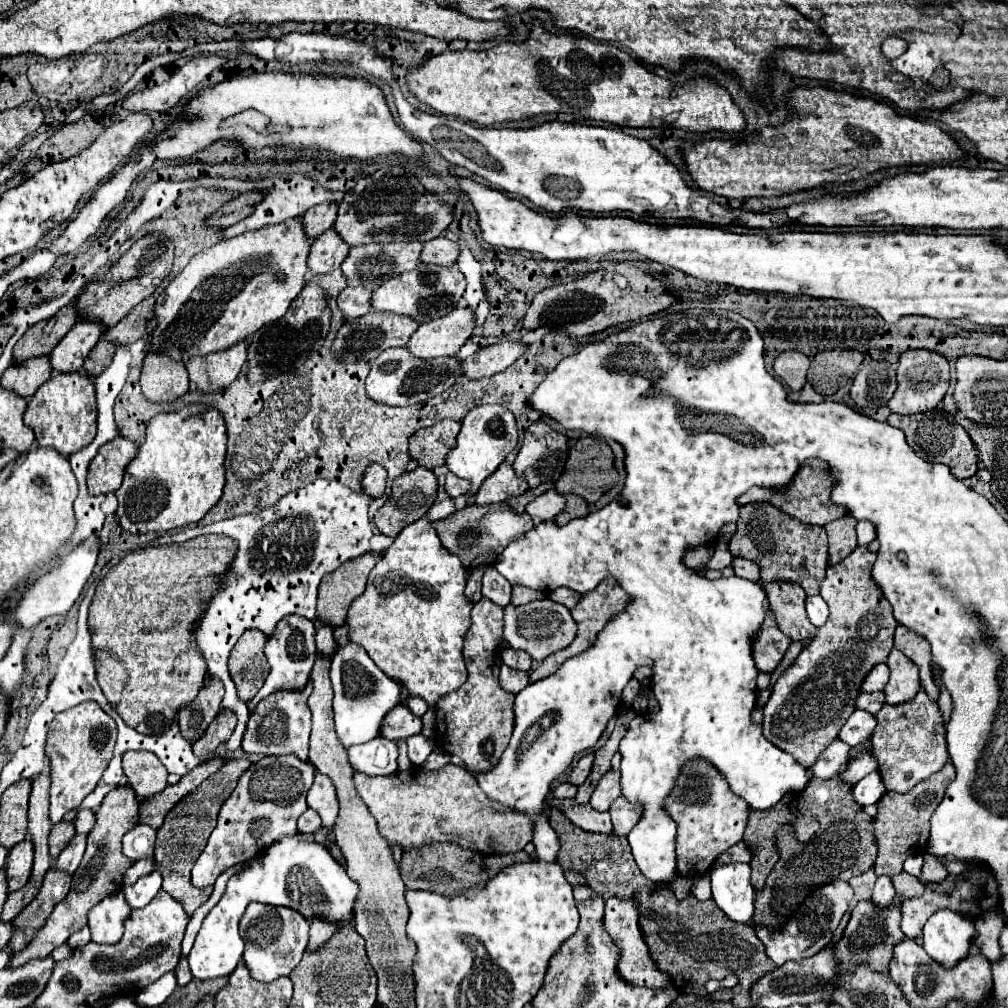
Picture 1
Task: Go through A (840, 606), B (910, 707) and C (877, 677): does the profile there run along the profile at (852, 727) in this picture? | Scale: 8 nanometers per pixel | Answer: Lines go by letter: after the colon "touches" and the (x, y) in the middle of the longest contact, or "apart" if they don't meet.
A: touches (844, 723)
B: touches (874, 726)
C: apart

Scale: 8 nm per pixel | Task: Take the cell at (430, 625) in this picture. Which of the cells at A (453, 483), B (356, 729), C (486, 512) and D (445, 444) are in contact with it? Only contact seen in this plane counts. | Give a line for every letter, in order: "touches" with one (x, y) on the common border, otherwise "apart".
A: apart
B: touches (375, 662)
C: touches (448, 549)
D: apart

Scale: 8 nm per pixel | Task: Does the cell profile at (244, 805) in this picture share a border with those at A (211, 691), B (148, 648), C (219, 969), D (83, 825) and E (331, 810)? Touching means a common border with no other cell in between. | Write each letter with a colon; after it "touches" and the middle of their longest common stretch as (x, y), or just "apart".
A: apart
B: apart
C: touches (269, 845)
D: apart
E: touches (309, 790)

